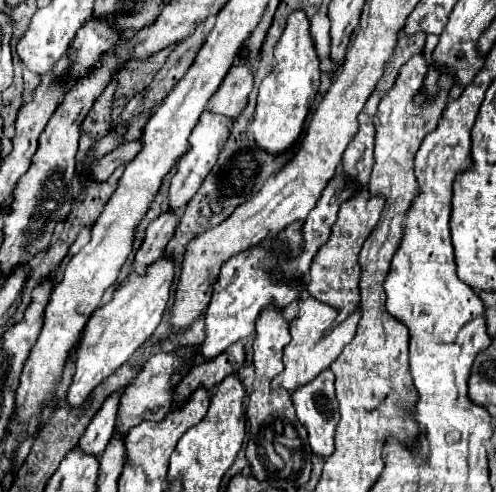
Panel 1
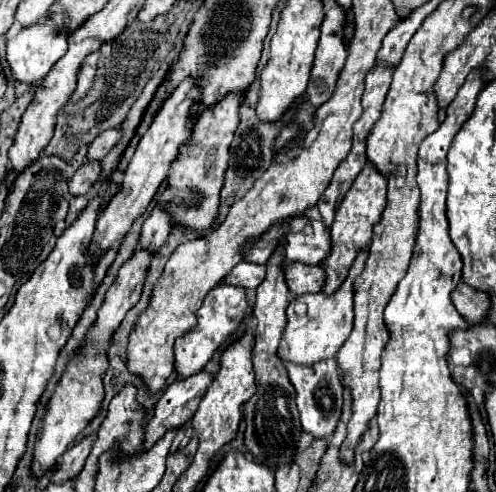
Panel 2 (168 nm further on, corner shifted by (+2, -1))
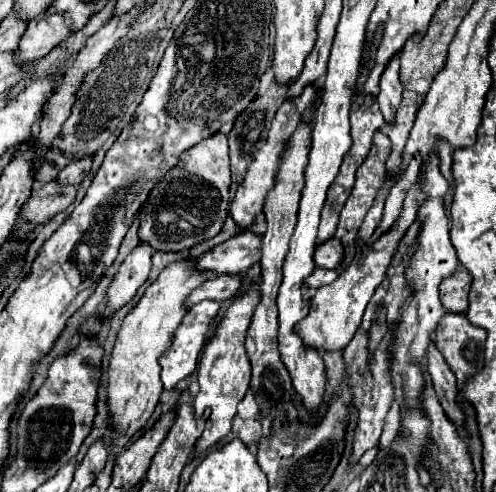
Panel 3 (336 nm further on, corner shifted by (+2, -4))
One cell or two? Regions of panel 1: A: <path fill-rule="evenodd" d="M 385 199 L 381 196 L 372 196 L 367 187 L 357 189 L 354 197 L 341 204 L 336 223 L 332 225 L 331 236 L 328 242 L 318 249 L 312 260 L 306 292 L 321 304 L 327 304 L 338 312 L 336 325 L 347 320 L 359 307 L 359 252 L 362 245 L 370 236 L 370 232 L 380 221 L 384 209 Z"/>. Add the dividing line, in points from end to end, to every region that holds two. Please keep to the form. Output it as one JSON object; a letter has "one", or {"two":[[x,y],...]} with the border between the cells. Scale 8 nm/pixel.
{"A":"one"}

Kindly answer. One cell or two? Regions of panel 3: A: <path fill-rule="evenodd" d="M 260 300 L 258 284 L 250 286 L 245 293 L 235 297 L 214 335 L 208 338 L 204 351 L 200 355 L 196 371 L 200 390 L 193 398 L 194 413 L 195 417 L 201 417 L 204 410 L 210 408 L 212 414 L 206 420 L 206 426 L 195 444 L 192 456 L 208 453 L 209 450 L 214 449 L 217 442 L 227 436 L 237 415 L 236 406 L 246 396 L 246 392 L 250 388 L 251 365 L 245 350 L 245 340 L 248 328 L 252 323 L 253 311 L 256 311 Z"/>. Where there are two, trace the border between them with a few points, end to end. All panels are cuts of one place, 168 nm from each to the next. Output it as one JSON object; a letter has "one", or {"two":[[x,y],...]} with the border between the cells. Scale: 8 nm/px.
{"A":"one"}

